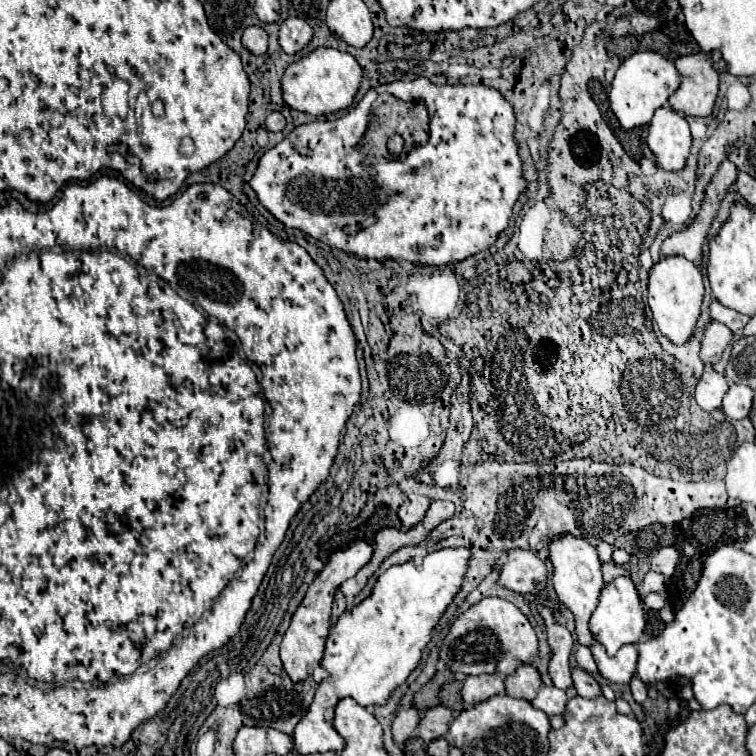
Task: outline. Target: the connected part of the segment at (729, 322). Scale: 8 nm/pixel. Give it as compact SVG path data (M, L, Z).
M713 300L709 304L709 314L711 314L711 320L723 322L731 332L741 332L741 328L749 322L749 318L745 314L739 314L739 312L735 312L731 308L725 308L717 300Z

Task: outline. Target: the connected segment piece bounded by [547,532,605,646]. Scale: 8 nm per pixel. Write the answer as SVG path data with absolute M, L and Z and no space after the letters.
M563 532L563 534L549 538L547 550L549 550L549 560L553 564L553 574L551 574L553 590L555 590L557 598L575 614L577 642L591 646L593 634L589 632L589 616L597 608L599 592L605 584L603 574L601 574L601 560L599 560L595 548L585 538L573 536L571 532Z

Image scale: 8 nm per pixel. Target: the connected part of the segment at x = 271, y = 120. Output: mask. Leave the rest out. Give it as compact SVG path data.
M271 112L271 114L267 116L267 128L269 128L271 132L281 132L281 130L285 128L285 118L283 118L283 114L281 114L281 112Z

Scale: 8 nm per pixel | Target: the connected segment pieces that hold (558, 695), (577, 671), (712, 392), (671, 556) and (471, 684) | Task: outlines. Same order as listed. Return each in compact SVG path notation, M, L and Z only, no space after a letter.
M541 686L537 696L531 700L533 708L543 710L545 714L563 714L565 704L567 704L567 696L563 690L555 688L555 686Z
M571 668L571 678L573 678L573 686L575 686L579 696L597 698L601 694L599 684L595 682L595 678L589 672L585 672L581 668Z
M705 366L705 372L697 380L695 400L703 410L711 412L711 410L721 408L721 400L727 390L729 390L729 384L727 384L725 376L715 372L713 366Z
M673 546L659 548L651 560L651 570L663 574L665 578L671 578L675 572L675 566L679 562L679 552Z
M481 674L481 676L467 676L461 688L463 704L469 708L481 700L487 700L495 694L505 692L503 678L497 674Z

